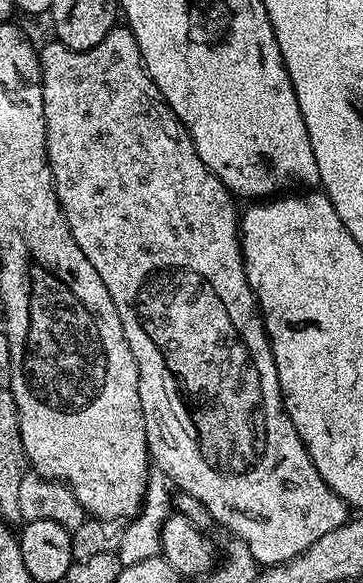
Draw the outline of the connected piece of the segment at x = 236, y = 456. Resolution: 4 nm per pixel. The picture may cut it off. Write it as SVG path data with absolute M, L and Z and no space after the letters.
M115 27L111 32L103 38L101 42L95 47L90 49L69 49L66 45L61 44L60 41L53 39L50 40L50 45L40 46L39 60L41 63L41 90L43 91L43 115L45 116L45 146L47 147L47 155L49 156L49 166L51 167L51 175L53 176L53 186L57 192L57 201L61 204L61 210L65 216L65 221L69 225L71 235L75 239L75 243L79 243L79 251L83 251L83 255L87 255L87 259L91 263L91 267L95 267L95 271L99 275L99 279L103 279L103 287L107 287L107 291L111 295L111 299L115 303L115 311L119 311L119 323L123 323L123 335L127 339L127 343L131 347L131 355L135 359L137 364L137 370L139 371L139 399L141 400L141 406L143 407L143 419L145 420L145 427L169 427L169 425L175 425L177 421L173 419L173 415L201 415L199 421L201 421L201 427L191 427L191 433L145 433L146 435L201 435L201 441L203 441L203 453L205 453L205 459L213 465L213 471L211 471L211 481L191 481L191 473L181 473L181 479L176 486L182 493L186 493L189 496L194 496L206 509L208 516L214 521L217 520L219 524L225 529L230 529L235 533L236 540L243 544L246 544L250 549L250 555L253 556L254 561L260 563L262 566L266 565L282 565L285 562L292 562L303 551L307 551L307 547L311 547L311 543L315 543L319 539L323 539L323 535L327 535L327 531L335 531L335 527L344 525L347 520L347 506L344 501L340 505L337 505L340 501L340 497L329 488L329 485L321 485L324 481L319 475L319 471L313 473L315 469L309 469L309 462L311 458L305 461L305 456L309 452L304 451L301 453L301 448L305 445L300 443L297 445L299 435L293 437L293 430L289 429L291 419L285 414L284 408L281 403L281 388L279 387L279 379L277 378L277 364L273 358L273 347L269 344L269 334L265 331L265 323L261 315L259 308L259 302L253 295L253 288L249 285L249 274L245 268L245 258L243 256L243 241L239 236L239 209L233 206L234 198L231 196L228 189L226 189L224 183L216 177L211 170L209 170L203 163L203 159L199 159L199 151L195 147L193 142L193 136L185 130L185 124L176 117L171 111L171 107L163 99L163 95L155 87L155 83L149 78L149 72L145 70L145 64L141 58L141 52L139 51L139 43L135 39L128 27Z

